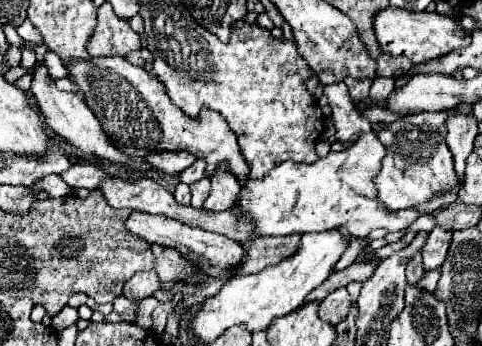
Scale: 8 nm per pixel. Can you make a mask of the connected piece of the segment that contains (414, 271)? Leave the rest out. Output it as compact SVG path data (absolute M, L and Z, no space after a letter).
M418 252L407 261L407 283L415 285L423 275L425 275L425 271L421 269L421 253Z

